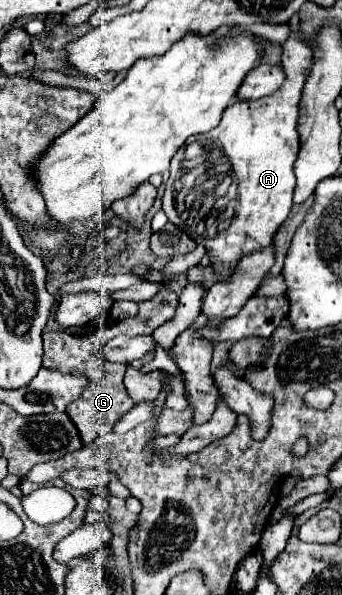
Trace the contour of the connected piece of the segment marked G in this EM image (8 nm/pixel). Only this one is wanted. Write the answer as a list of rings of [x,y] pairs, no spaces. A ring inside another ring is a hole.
[[[105,329],[85,335],[85,337],[75,337],[67,331],[49,331],[42,334],[43,339],[43,367],[47,369],[59,369],[59,371],[81,371],[87,375],[89,383],[83,389],[79,401],[71,403],[67,407],[67,415],[75,423],[83,445],[91,445],[99,435],[107,435],[115,427],[115,421],[129,411],[135,403],[127,389],[123,387],[123,375],[125,375],[125,365],[123,363],[107,363],[101,357],[101,347],[107,343],[109,335],[105,335]]]

